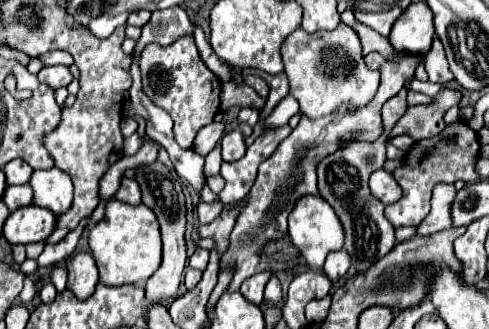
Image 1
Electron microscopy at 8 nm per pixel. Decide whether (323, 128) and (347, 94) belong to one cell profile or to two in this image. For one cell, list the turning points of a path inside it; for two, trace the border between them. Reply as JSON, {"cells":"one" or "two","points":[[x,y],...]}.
{"cells":"two","points":[[302,115],[318,120],[340,110],[342,107],[361,109],[369,104],[377,93],[380,84],[380,72],[372,70],[366,65],[364,55]]}

